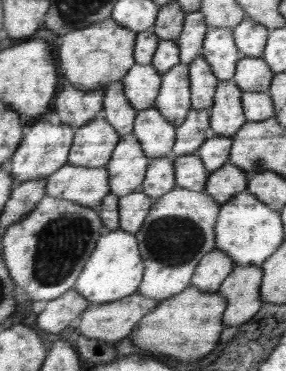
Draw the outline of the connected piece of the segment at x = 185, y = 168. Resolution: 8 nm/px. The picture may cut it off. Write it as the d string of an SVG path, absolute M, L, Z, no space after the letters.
M197 151L174 159L176 187L203 192L210 175Z

